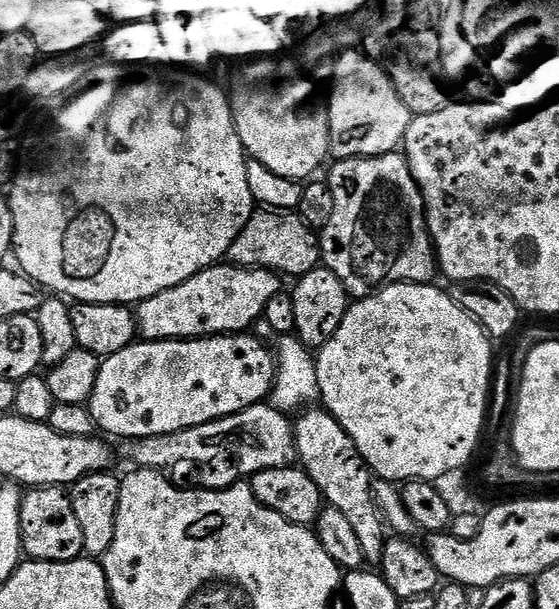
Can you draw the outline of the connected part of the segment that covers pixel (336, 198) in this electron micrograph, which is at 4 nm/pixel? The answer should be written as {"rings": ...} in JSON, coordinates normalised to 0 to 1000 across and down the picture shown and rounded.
{"rings":[[[714,248],[692,250],[687,256],[649,256],[644,263],[605,263],[599,264],[594,284],[583,291],[587,317],[590,319],[590,358],[583,371],[571,383],[572,391],[572,425],[578,438],[592,443],[597,456],[612,466],[617,478],[631,494],[653,493],[667,479],[680,478],[682,473],[692,473],[696,466],[771,466],[782,458],[784,435],[780,430],[780,409],[773,406],[773,386],[766,383],[766,371],[757,353],[735,355],[730,342],[723,337],[723,328],[716,323],[716,289],[730,289],[728,268]]]}

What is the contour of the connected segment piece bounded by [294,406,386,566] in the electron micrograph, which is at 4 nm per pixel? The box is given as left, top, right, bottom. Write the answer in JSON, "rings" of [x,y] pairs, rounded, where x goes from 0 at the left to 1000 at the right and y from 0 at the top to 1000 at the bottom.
{"rings":[[[558,667],[538,675],[526,690],[530,711],[530,755],[544,777],[569,798],[574,816],[597,837],[612,837],[614,847],[626,857],[633,878],[648,897],[648,910],[660,928],[678,928],[687,908],[687,860],[680,856],[680,841],[673,836],[673,821],[665,816],[667,777],[644,749],[644,741],[619,713],[619,706],[592,677],[572,667]]]}

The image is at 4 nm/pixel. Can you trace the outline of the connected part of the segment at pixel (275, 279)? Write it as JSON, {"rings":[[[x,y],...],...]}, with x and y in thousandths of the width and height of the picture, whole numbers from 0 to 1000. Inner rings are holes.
{"rings":[[[395,430],[347,450],[333,463],[295,479],[275,483],[267,493],[242,501],[243,539],[258,558],[356,558],[369,552],[413,552],[445,544],[451,530],[463,527],[476,509],[476,496],[504,478],[499,452],[472,440],[426,440],[420,433]]]}

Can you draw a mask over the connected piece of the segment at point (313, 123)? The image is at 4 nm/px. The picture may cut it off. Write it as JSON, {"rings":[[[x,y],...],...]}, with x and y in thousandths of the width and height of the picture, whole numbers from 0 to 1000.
{"rings":[[[465,95],[420,117],[411,136],[415,192],[429,238],[449,261],[508,294],[544,299],[589,261],[587,200],[581,186],[558,172],[560,133],[531,107],[515,102],[504,110],[494,102]]]}

